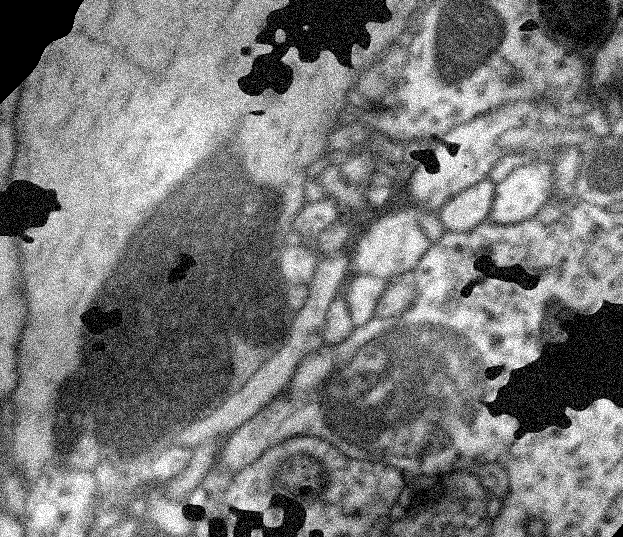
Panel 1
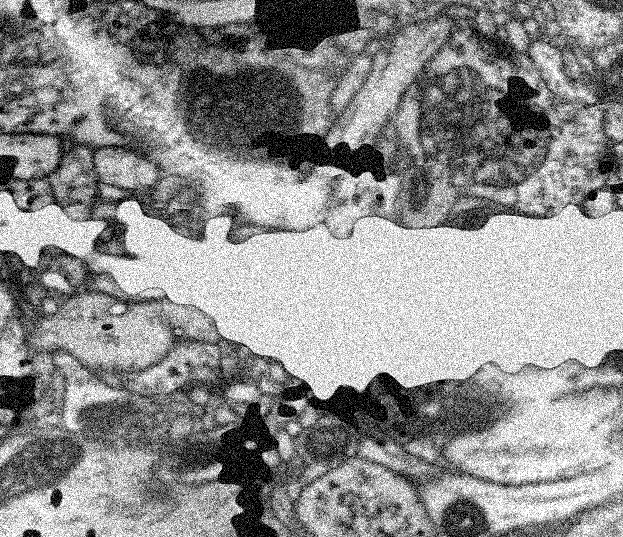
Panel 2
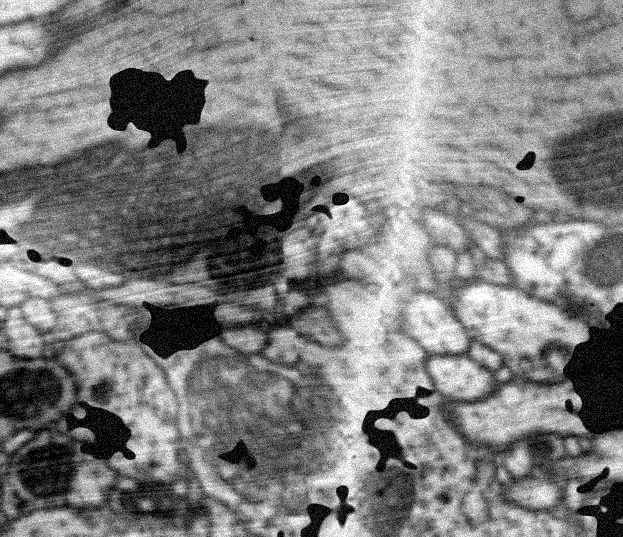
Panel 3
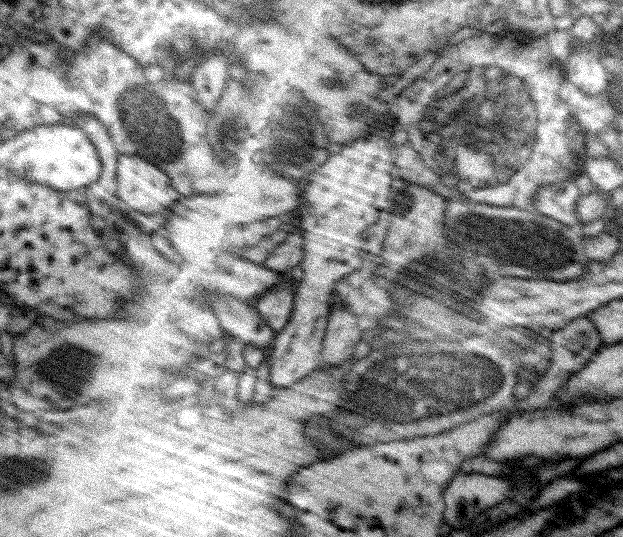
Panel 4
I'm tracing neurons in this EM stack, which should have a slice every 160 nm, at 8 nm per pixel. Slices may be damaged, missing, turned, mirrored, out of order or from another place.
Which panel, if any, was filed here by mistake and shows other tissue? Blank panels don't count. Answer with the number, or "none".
none

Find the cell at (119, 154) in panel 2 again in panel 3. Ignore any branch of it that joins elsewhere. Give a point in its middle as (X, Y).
(429, 323)

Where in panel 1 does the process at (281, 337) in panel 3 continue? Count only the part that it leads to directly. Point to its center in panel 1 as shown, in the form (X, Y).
(363, 292)

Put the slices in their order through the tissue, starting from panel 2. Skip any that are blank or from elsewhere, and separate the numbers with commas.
2, 4, 1, 3

